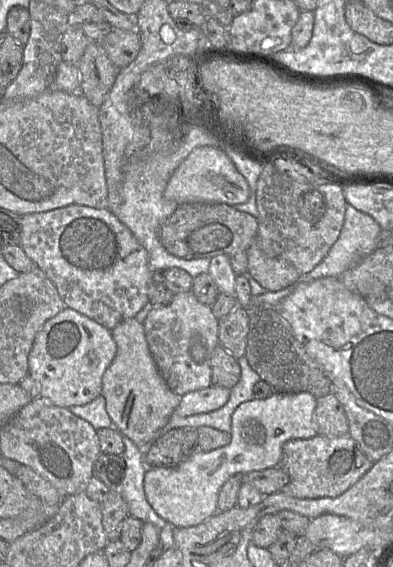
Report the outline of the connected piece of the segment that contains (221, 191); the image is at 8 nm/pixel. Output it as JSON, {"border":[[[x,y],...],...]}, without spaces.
{"border":[[[200,146],[179,165],[167,184],[164,196],[177,204],[209,202],[234,206],[248,201],[250,188],[225,151],[213,146]]]}

